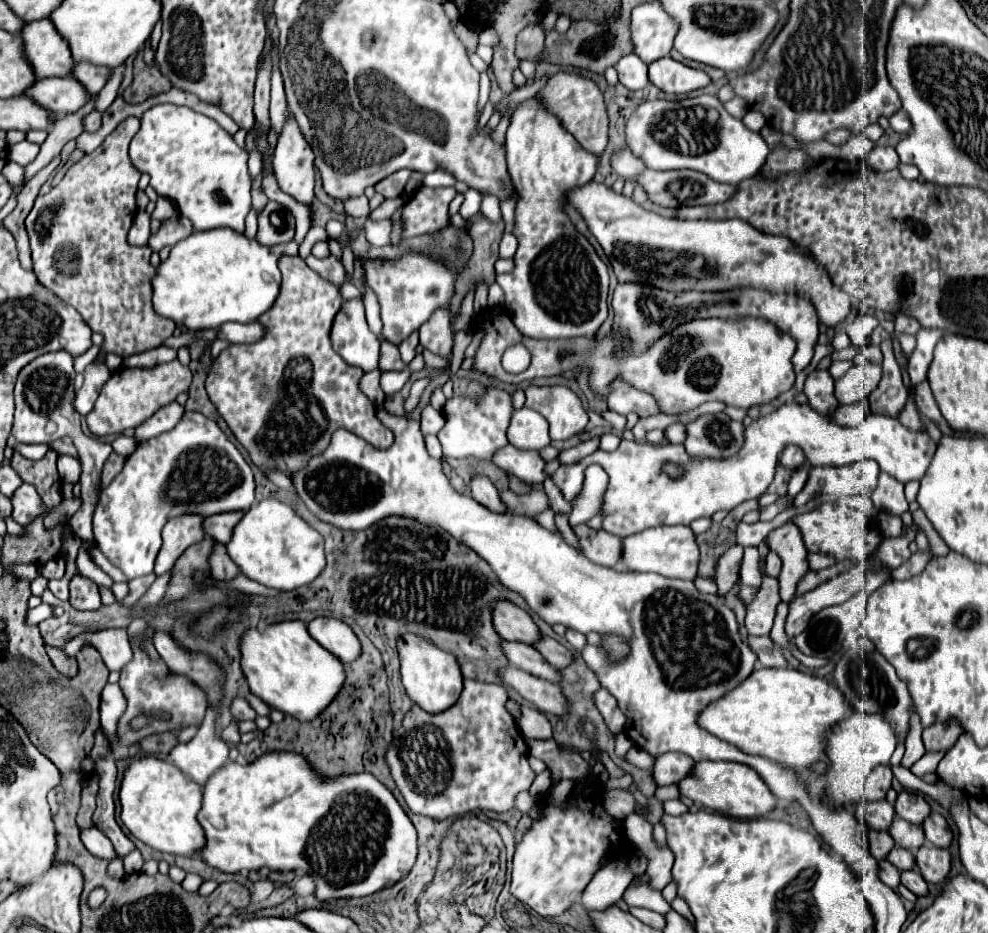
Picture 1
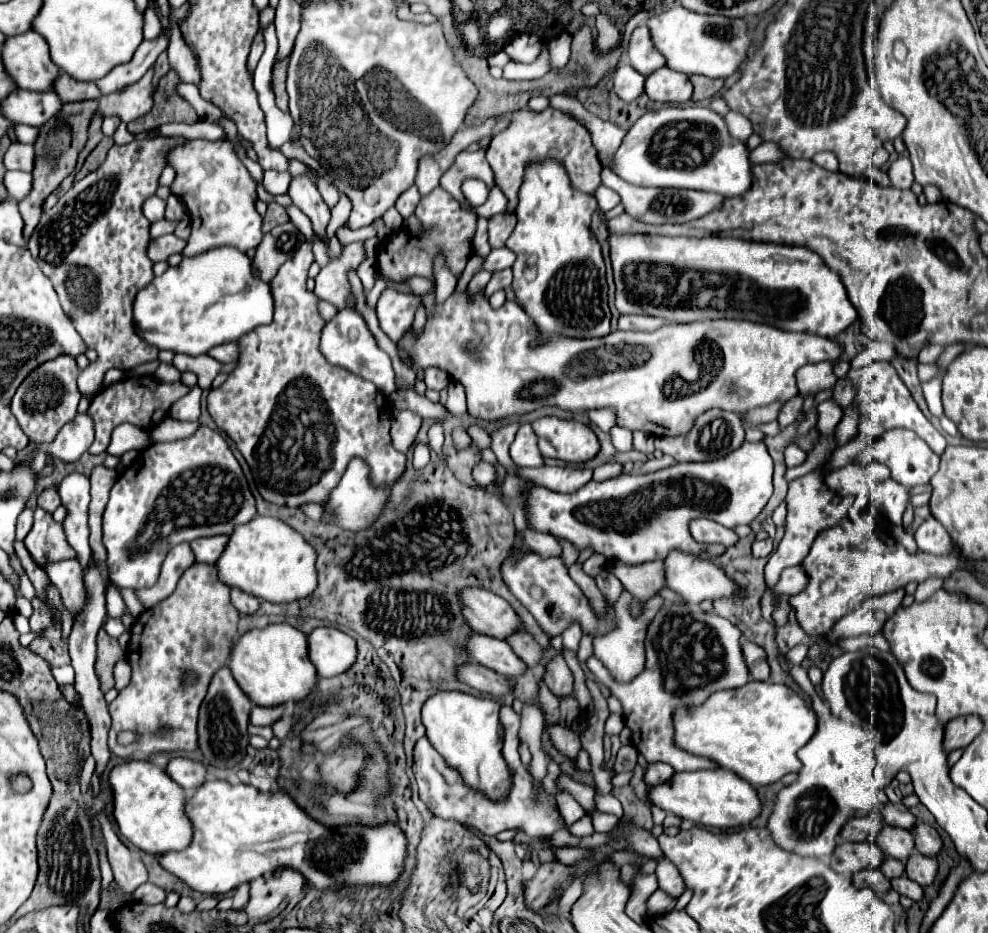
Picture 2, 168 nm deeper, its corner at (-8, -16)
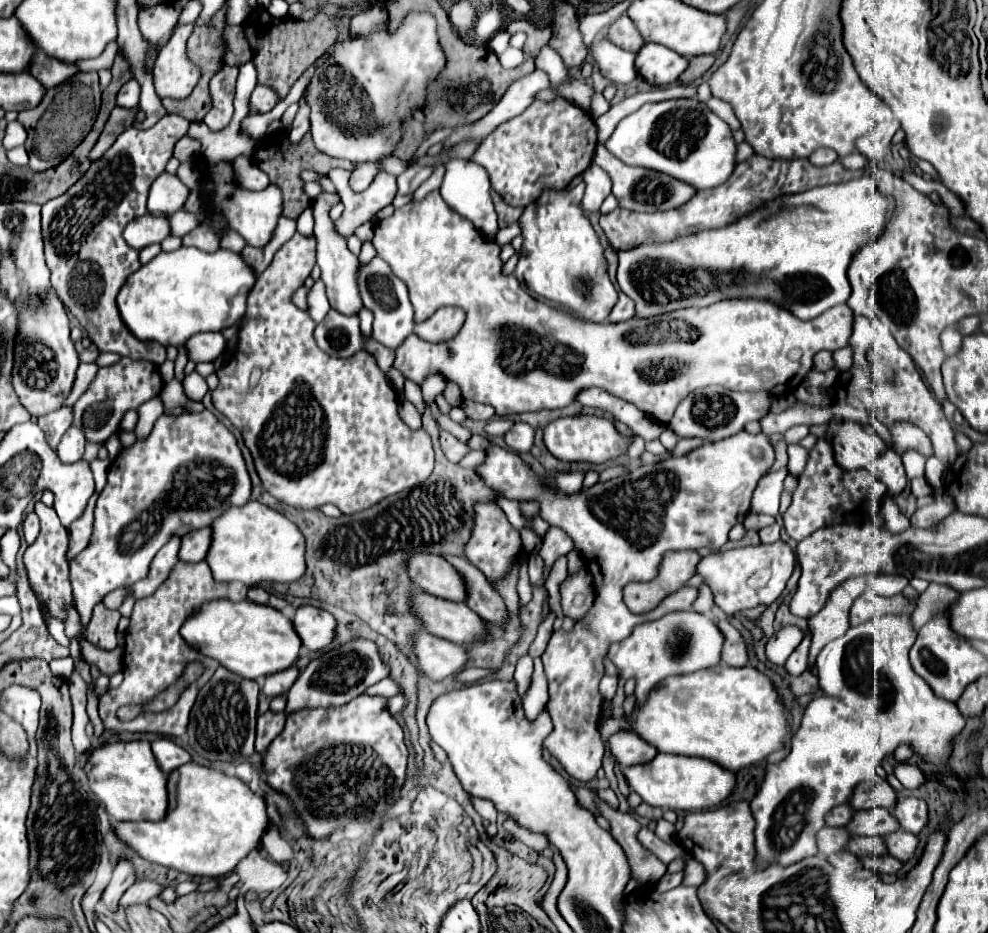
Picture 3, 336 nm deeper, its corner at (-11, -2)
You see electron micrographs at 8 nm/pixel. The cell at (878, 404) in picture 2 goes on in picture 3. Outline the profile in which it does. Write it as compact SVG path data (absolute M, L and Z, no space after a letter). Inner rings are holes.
M856 316L854 332L850 336L850 346L854 348L854 364L850 370L840 372L834 384L834 402L830 408L812 408L802 402L796 402L792 408L772 414L768 412L760 424L764 434L784 434L790 426L796 424L828 424L834 418L854 420L862 424L872 424L874 420L890 426L896 420L908 420L920 426L934 444L934 456L946 466L958 456L954 430L946 420L942 406L932 398L926 384L922 382L912 358L898 346L890 330L876 316Z

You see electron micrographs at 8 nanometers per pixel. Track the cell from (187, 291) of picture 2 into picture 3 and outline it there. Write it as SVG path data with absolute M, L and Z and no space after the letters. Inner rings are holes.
M180 246L174 252L160 252L152 262L144 264L138 272L134 272L122 286L116 302L124 324L136 338L156 340L164 346L182 346L194 334L226 330L234 326L246 312L246 300L250 290L254 288L254 282L256 272L238 252L226 248L220 248L216 252L204 252L198 248Z

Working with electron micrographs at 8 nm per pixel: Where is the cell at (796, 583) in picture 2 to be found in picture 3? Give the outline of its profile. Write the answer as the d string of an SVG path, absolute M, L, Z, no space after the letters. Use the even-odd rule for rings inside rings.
M782 540L774 544L760 544L760 546L744 546L734 550L716 550L704 556L698 562L696 574L702 576L704 584L710 586L716 604L726 614L738 614L746 608L754 608L758 604L770 606L786 588L792 572L796 568L796 556L790 546Z

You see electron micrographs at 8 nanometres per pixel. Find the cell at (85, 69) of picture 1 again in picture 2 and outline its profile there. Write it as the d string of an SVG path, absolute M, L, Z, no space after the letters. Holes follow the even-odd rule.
M63 72L55 78L53 90L61 98L61 102L75 102L75 100L87 100L87 98L99 98L101 96L95 82L71 80L71 76L67 76Z

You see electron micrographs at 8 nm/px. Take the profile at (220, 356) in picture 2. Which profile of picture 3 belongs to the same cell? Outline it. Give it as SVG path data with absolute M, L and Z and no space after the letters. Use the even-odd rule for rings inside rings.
M206 332L206 334L192 336L184 346L188 348L190 360L194 360L194 362L212 362L224 352L226 338L222 336L222 332Z

